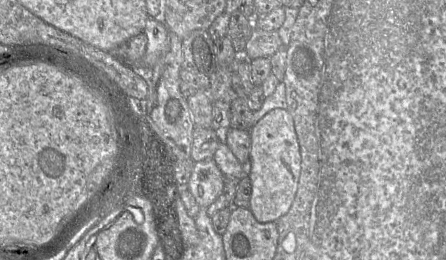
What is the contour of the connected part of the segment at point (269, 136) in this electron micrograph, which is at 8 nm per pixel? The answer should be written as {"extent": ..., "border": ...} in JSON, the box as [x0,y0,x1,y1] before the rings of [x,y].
{"extent":[249,109,301,223],"border":[[[272,109],[251,128],[250,138],[252,195],[249,209],[260,223],[276,222],[293,203],[301,171],[300,146],[292,115],[287,109]]]}

